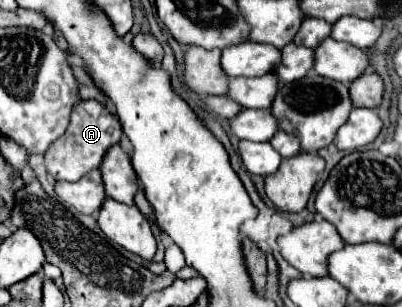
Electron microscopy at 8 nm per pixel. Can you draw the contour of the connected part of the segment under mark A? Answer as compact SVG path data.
M87 99L77 101L71 111L71 121L67 131L55 141L55 147L49 147L45 153L45 169L57 181L79 181L91 169L97 169L109 147L119 145L121 141L121 125L119 119L99 101Z

